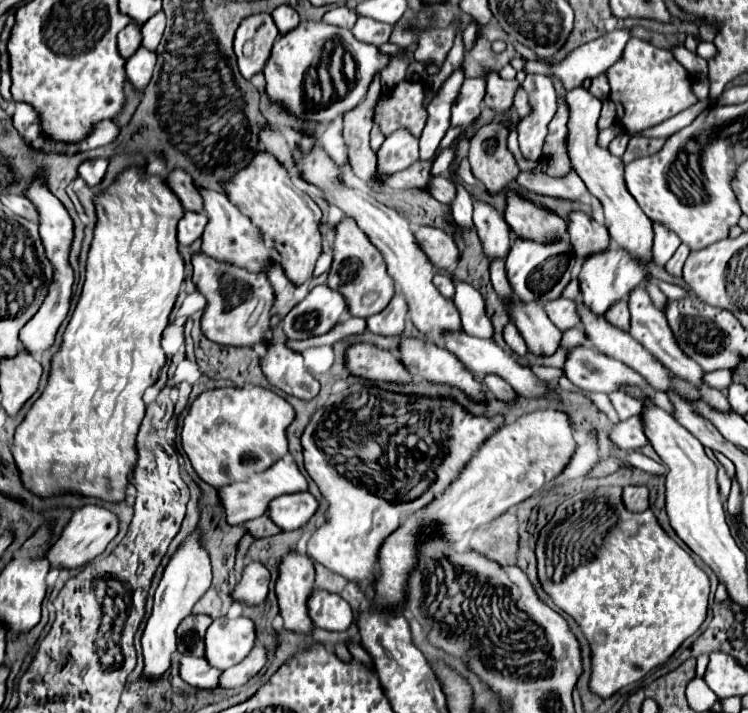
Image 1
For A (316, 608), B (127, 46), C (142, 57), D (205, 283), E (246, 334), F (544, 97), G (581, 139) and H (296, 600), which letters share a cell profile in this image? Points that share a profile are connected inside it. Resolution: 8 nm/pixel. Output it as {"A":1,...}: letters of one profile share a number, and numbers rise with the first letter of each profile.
{"A":1,"B":2,"C":3,"D":4,"E":4,"F":5,"G":6,"H":7}

